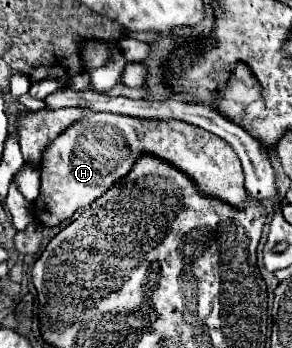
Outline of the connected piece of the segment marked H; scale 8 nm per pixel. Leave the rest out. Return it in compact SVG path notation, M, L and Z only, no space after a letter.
M90 113L68 125L46 145L40 163L42 195L32 203L34 217L46 227L60 225L78 209L102 197L118 179L126 177L132 163L146 153L166 159L166 163L178 167L178 171L186 171L186 177L194 179L202 195L222 199L236 209L244 207L248 191L244 187L240 159L218 135L180 119L138 119L116 113Z

